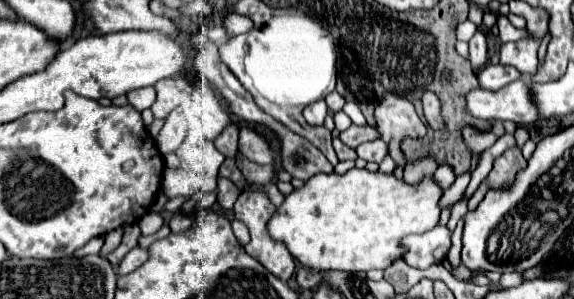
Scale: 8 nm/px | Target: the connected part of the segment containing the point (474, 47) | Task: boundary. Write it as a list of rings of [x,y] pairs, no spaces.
[[[476,32],[468,44],[470,44],[470,56],[468,56],[468,60],[470,60],[472,68],[478,72],[478,70],[484,68],[486,62],[488,62],[488,44],[486,44],[486,36],[484,36],[482,32]]]

